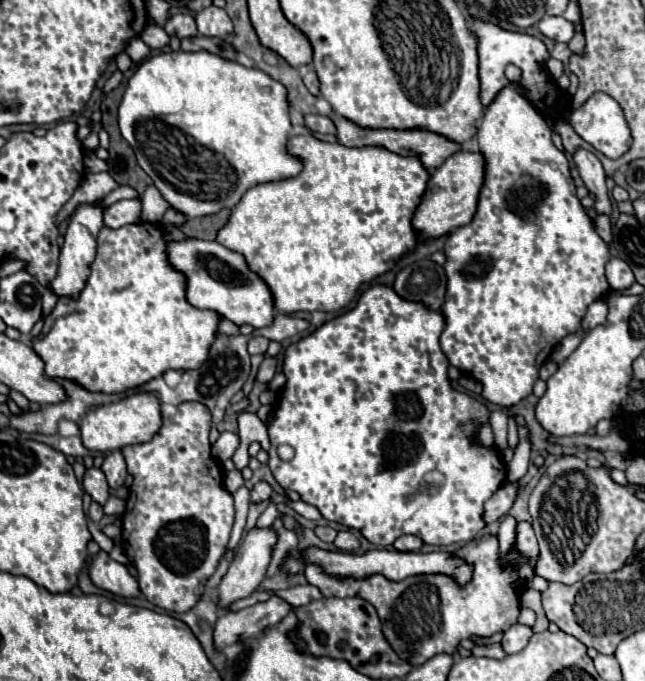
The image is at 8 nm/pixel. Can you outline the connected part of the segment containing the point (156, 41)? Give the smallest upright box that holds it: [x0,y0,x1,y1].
[140,25,170,49]

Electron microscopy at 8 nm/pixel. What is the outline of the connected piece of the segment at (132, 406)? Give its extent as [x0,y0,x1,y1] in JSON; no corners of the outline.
[80,393,162,451]

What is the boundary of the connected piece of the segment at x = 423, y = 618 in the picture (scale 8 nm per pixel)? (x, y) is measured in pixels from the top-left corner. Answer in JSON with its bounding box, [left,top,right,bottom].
[304,535,520,665]

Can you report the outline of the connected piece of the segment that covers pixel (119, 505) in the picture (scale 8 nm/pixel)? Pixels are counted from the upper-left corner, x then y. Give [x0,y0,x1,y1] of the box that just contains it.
[104,497,126,515]

